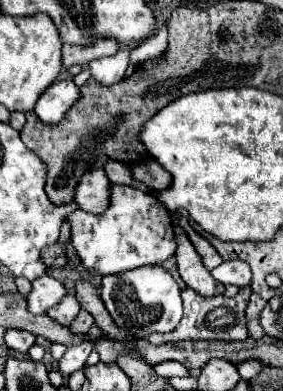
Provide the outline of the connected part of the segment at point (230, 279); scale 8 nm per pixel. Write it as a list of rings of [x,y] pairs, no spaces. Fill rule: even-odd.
[[[223,261],[211,271],[211,275],[223,285],[247,287],[251,283],[251,271],[245,261]]]

